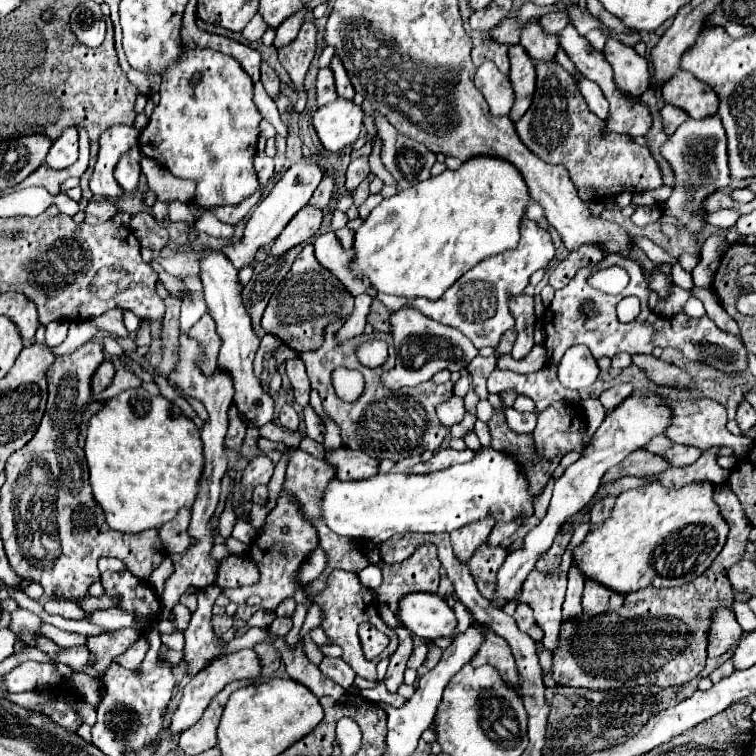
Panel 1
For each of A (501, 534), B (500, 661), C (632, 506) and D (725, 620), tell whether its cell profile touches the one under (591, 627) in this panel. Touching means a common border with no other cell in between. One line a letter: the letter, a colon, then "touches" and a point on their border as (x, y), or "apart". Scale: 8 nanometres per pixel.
A: apart
B: apart
C: touches (711, 562)
D: touches (710, 624)

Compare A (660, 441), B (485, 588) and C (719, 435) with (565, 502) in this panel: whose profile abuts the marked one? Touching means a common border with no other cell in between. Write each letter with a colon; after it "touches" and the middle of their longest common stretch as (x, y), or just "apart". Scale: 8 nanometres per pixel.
A: touches (650, 439)
B: touches (496, 578)
C: touches (670, 417)

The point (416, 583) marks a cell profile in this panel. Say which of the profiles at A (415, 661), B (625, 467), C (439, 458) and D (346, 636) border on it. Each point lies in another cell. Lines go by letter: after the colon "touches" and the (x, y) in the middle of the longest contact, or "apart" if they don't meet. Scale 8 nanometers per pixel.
A: apart
B: apart
C: apart
D: touches (374, 597)

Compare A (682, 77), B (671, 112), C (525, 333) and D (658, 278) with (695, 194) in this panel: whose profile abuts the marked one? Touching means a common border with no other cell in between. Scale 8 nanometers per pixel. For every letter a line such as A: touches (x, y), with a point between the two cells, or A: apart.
A: touches (702, 117)
B: touches (679, 126)
C: apart
D: apart

